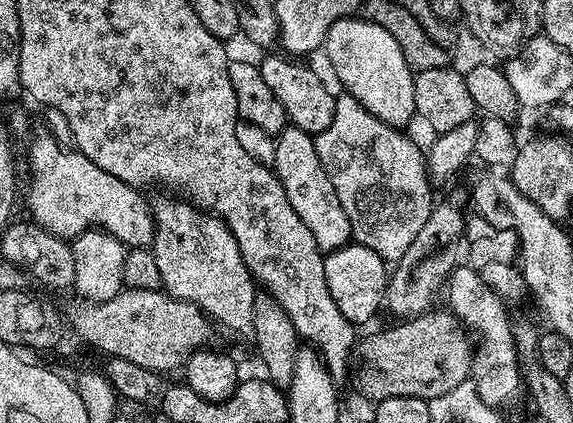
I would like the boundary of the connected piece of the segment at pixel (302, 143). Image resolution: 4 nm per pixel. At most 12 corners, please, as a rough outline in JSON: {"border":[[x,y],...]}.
{"border":[[287,126],[274,174],[316,246],[351,243],[314,137]]}

